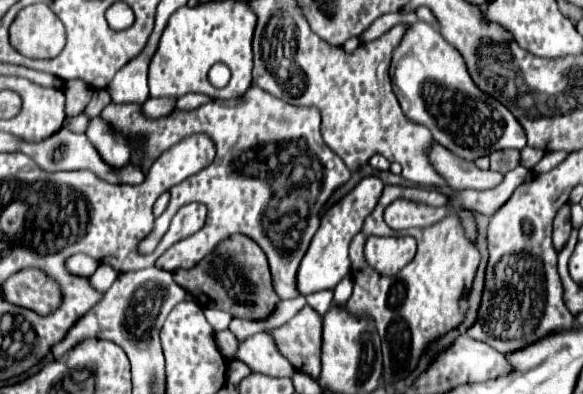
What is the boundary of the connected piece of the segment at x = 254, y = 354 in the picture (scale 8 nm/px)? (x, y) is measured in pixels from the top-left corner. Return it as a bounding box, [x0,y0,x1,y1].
[230,332,296,378]

